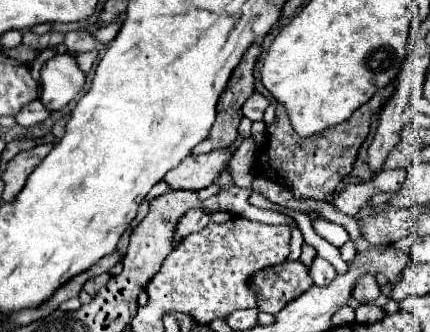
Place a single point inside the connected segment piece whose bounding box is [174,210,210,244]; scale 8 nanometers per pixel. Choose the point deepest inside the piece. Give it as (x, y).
(195, 220)

